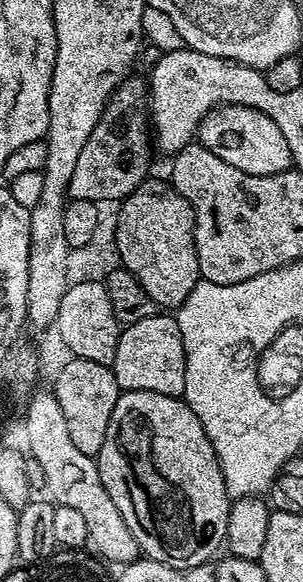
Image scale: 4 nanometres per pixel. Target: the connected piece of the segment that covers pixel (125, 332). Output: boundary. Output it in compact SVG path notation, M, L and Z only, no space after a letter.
M157 315L123 326L110 368L122 391L154 391L158 395L183 398L186 387L186 351L175 316Z

